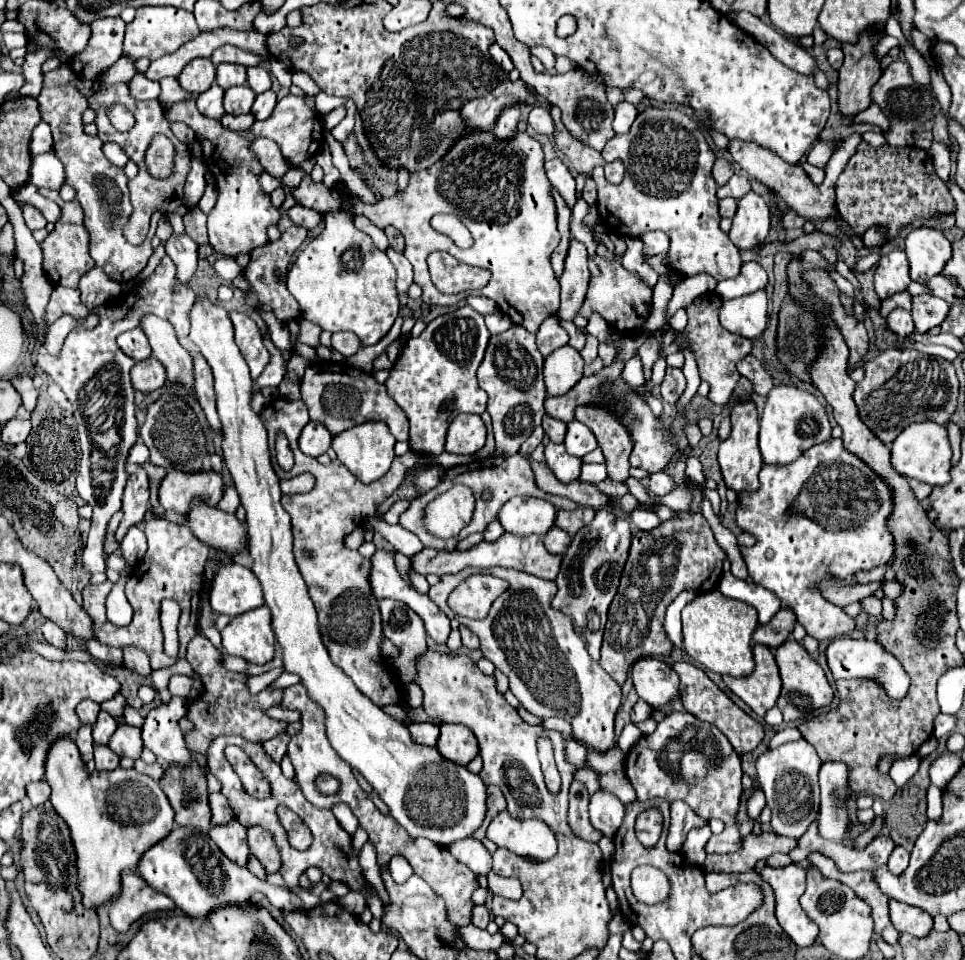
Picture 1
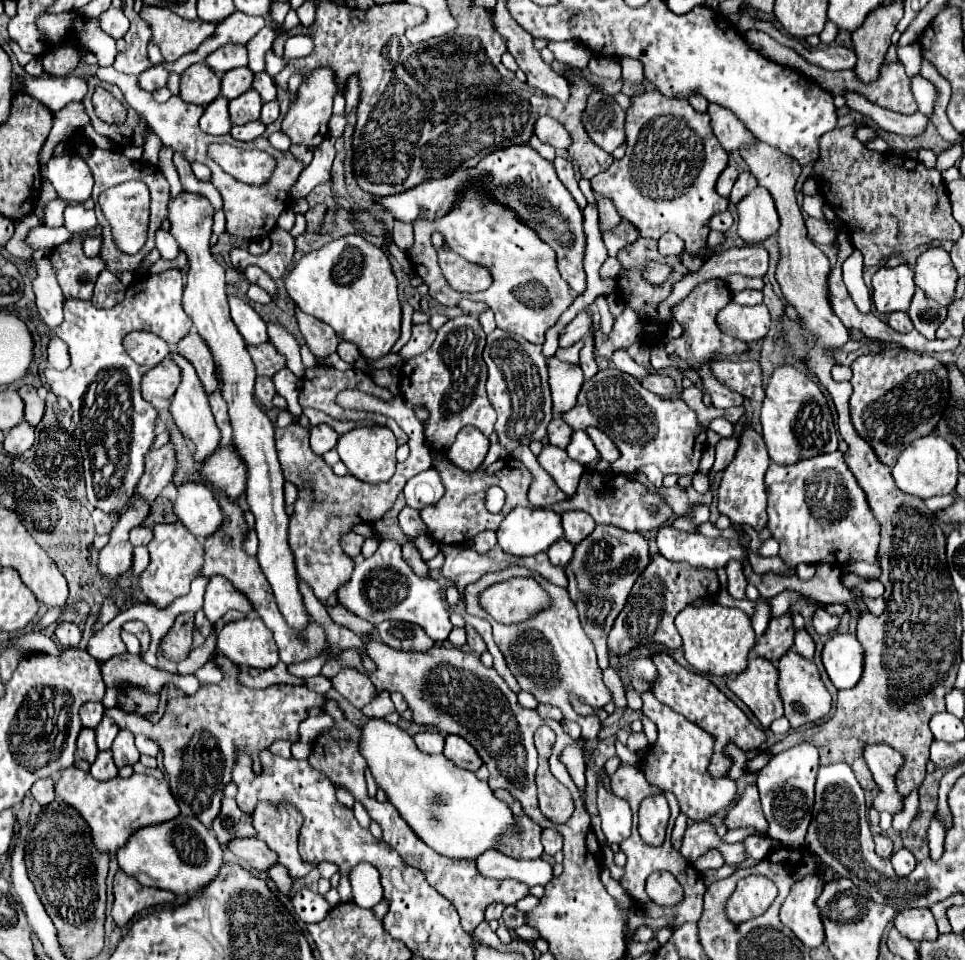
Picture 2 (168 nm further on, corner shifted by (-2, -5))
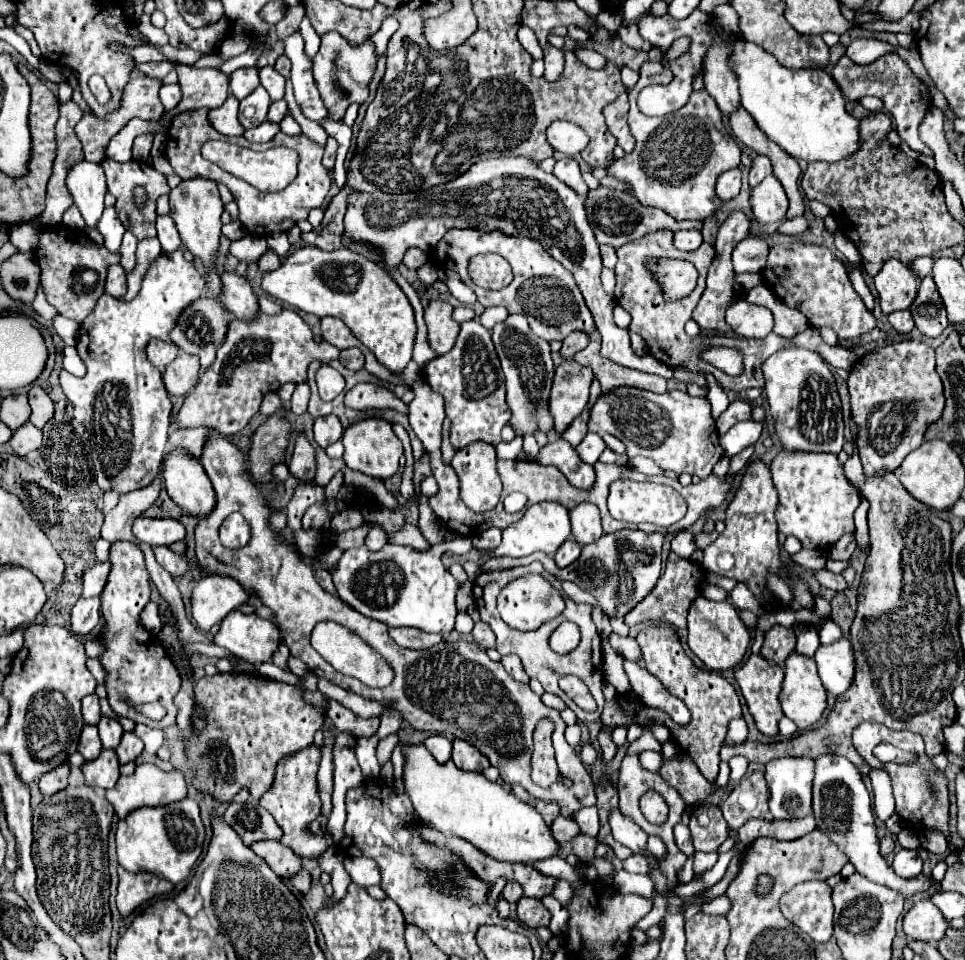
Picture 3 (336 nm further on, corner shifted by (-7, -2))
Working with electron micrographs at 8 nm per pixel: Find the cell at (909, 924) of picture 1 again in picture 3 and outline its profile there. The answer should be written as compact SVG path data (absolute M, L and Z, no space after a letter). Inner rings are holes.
M928 899L914 903L904 917L904 933L914 941L938 943L946 929L948 923L944 915L940 915L940 909Z

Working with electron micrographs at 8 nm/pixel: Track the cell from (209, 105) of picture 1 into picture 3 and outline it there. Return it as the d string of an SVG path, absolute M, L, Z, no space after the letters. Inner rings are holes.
M230 95L222 107L210 109L208 121L218 133L224 133L228 137L238 137L246 131L238 121L238 99L234 95Z

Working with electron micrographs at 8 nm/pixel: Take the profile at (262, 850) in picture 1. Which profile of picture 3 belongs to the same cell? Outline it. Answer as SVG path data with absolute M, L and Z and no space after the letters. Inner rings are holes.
M308 745L306 749L298 751L296 755L284 757L278 763L276 779L272 787L260 797L260 805L272 813L276 823L282 827L284 837L280 839L284 845L292 847L292 851L300 857L316 859L320 853L326 851L326 843L320 837L306 835L306 825L320 815L320 799L316 793L316 773L320 767L320 747Z

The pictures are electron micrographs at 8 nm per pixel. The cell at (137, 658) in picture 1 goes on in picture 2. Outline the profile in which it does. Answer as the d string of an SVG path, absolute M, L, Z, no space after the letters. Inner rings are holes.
M129 621L126 622L122 628L128 630L131 634L136 635L141 643L140 657L148 650L151 636L147 626L141 621Z

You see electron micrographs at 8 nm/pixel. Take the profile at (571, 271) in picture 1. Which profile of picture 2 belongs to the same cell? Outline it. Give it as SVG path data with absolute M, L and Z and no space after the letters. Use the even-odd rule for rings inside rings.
M581 310L573 318L573 322L563 328L563 332L559 336L559 346L571 346L571 344L575 344L577 340L585 338L585 334L589 332L589 328L591 328L591 318L589 318L589 314L585 310Z

